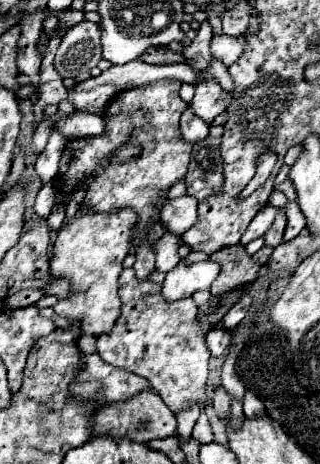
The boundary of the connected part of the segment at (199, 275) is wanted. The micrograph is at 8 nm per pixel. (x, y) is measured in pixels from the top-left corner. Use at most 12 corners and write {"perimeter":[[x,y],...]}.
{"perimeter":[[213,261],[179,263],[163,281],[167,303],[207,291],[219,275]]}

